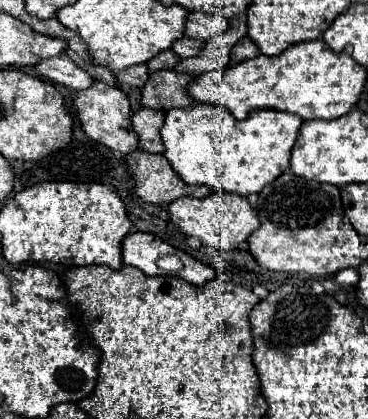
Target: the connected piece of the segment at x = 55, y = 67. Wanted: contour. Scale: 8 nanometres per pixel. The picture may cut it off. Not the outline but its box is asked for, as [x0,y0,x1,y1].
[37,55,93,91]

